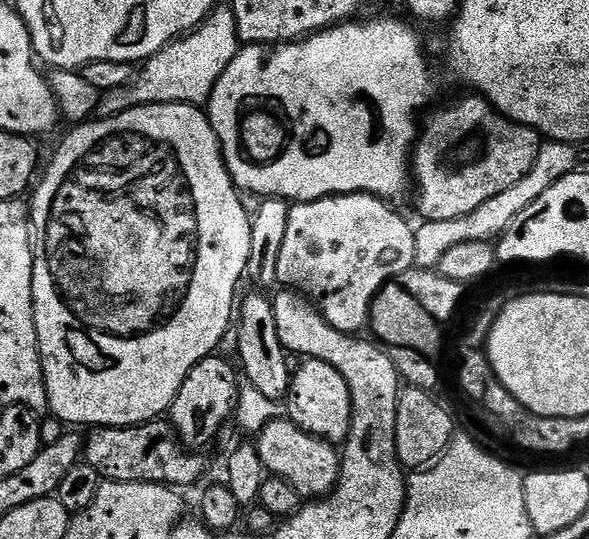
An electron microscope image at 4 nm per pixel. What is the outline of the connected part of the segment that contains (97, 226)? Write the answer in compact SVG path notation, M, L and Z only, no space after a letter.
M138 105L134 109L128 109L116 117L100 117L99 119L89 119L84 124L77 124L69 128L69 133L60 141L60 146L56 149L56 154L52 157L52 162L48 165L48 170L39 178L30 200L30 228L35 234L34 256L32 259L32 306L34 307L34 323L36 324L36 338L40 348L40 362L44 368L44 382L48 392L48 409L60 421L69 421L69 426L92 425L88 427L127 427L129 425L145 425L148 421L163 418L171 410L172 400L178 395L186 375L190 375L192 368L207 357L213 356L220 345L220 340L228 333L228 324L233 324L234 310L238 305L236 288L240 285L240 280L245 280L248 272L248 260L250 259L250 227L252 218L245 211L240 202L240 193L236 184L232 182L232 176L228 174L228 168L224 166L224 155L220 148L220 140L216 138L214 127L208 121L207 112L203 108L194 105Z

